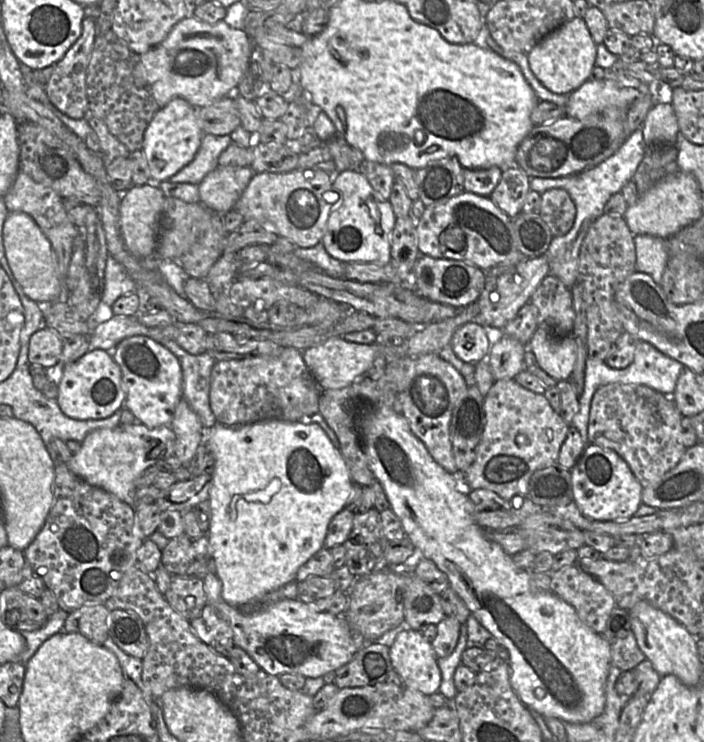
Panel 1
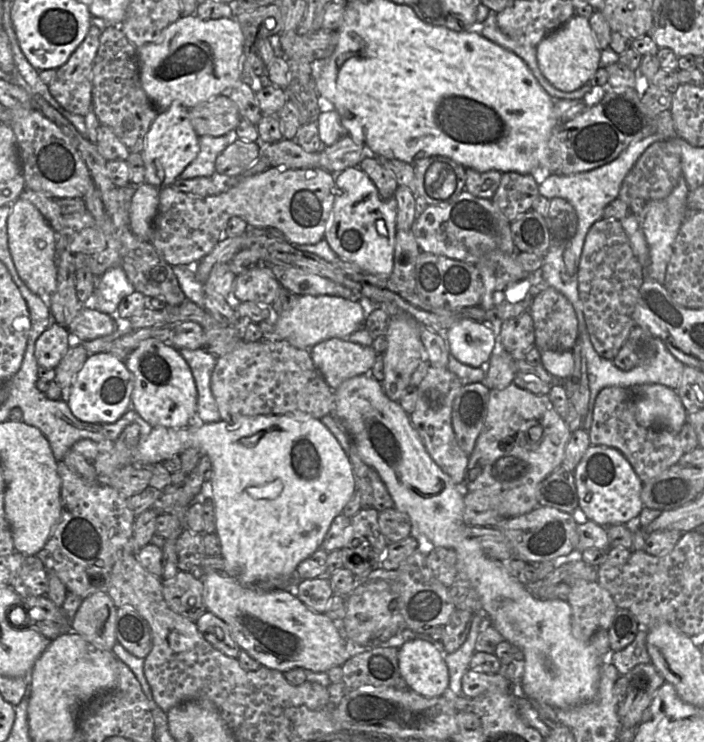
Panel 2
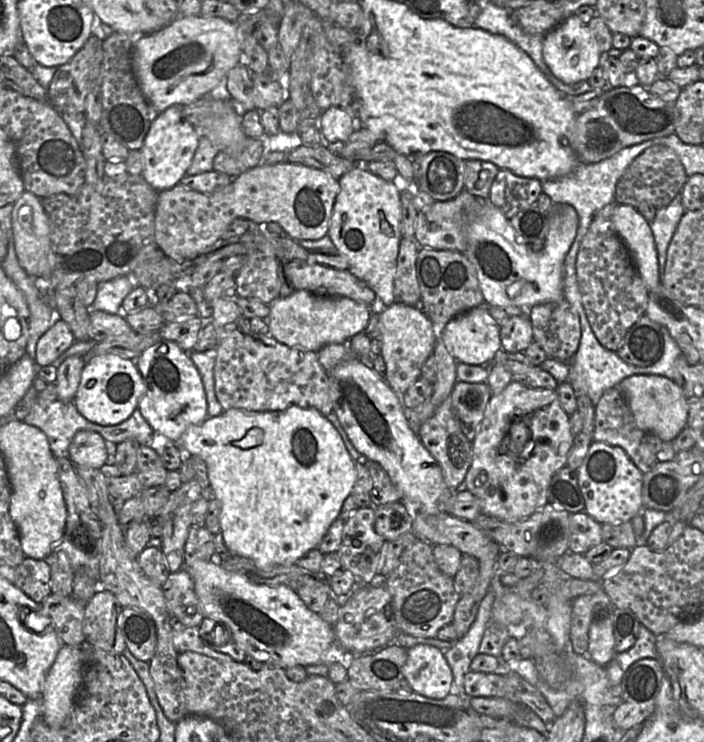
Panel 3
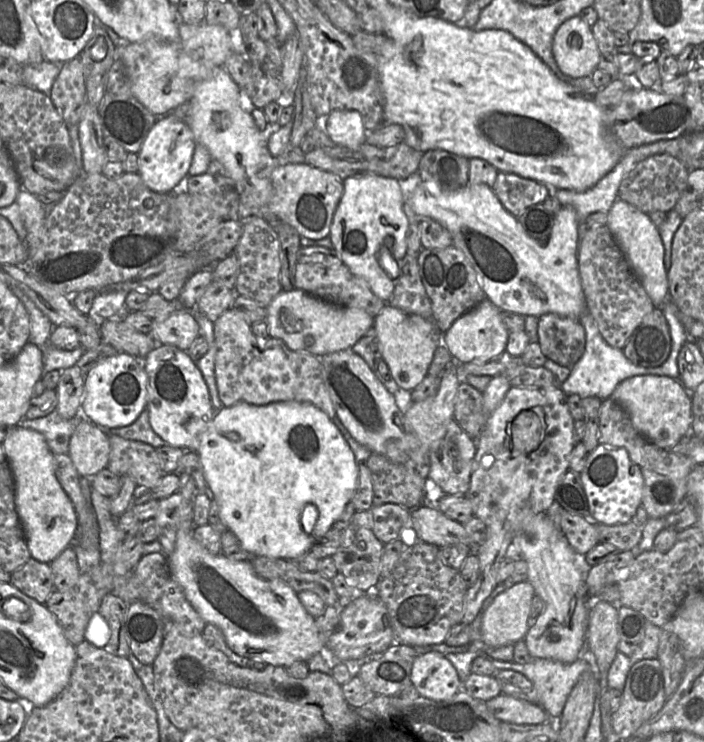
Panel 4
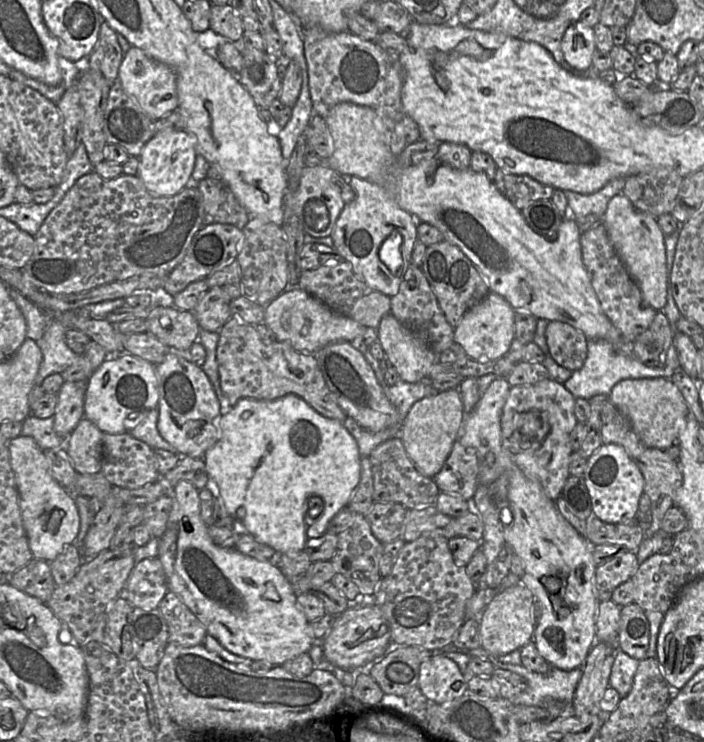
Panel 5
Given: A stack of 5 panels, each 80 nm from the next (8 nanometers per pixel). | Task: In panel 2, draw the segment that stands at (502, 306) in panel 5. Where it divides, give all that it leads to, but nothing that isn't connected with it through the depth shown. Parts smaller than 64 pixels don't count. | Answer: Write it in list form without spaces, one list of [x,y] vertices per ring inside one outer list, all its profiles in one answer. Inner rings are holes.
[[[463,318],[446,332],[450,354],[461,363],[480,367],[487,364],[496,349],[500,348],[494,331],[485,324]]]

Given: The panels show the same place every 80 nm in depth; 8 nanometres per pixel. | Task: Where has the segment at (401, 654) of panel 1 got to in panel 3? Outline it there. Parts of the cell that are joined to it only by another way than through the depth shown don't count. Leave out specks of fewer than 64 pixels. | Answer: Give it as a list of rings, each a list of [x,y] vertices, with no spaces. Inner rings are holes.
[[[427,644],[407,650],[403,676],[414,692],[431,699],[448,696],[453,684],[453,673],[443,650]]]

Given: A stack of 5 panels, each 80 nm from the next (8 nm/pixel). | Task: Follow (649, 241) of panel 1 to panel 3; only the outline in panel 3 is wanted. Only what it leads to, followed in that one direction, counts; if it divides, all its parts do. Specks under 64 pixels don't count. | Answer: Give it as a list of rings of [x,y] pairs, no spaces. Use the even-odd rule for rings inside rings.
[[[679,193],[668,206],[657,208],[655,218],[650,222],[661,280],[665,271],[668,247],[685,212],[682,196]]]

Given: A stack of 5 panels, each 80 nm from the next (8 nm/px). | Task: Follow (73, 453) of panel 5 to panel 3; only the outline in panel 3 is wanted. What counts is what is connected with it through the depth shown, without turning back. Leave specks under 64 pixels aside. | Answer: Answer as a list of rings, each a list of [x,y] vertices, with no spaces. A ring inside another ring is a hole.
[[[78,431],[69,446],[69,459],[75,467],[100,469],[108,459],[107,442],[97,432]]]

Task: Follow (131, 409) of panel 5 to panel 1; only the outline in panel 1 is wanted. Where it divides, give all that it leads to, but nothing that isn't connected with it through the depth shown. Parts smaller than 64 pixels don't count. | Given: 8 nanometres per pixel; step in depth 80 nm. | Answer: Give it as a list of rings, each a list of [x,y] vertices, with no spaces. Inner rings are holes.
[[[94,349],[89,350],[78,360],[63,365],[57,371],[58,394],[56,401],[61,411],[76,420],[97,420],[110,417],[125,406],[125,391],[119,365],[112,353]]]

